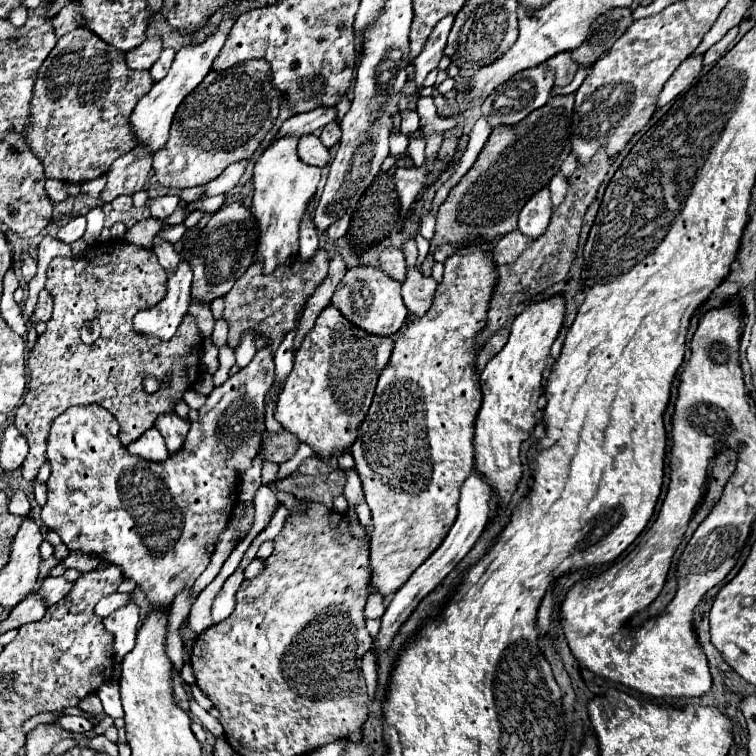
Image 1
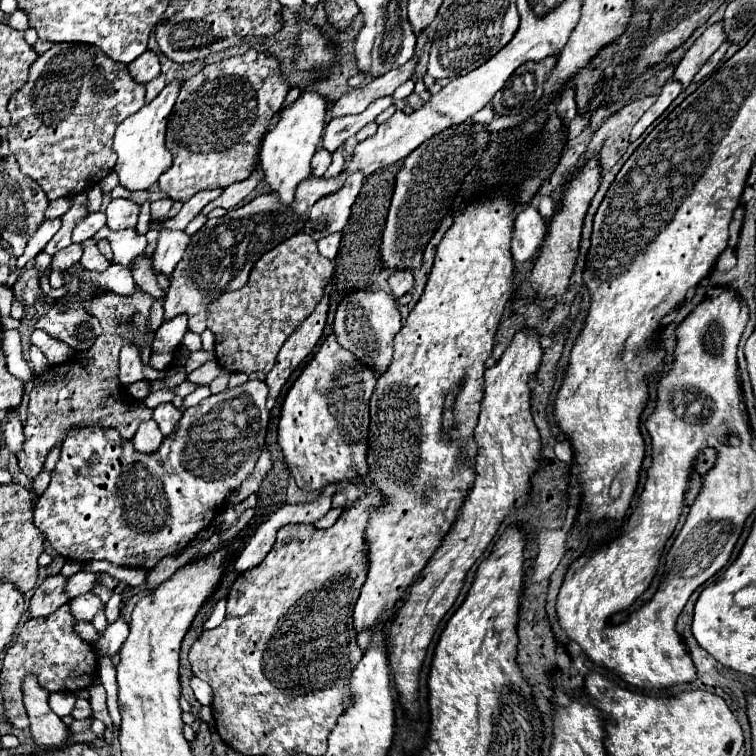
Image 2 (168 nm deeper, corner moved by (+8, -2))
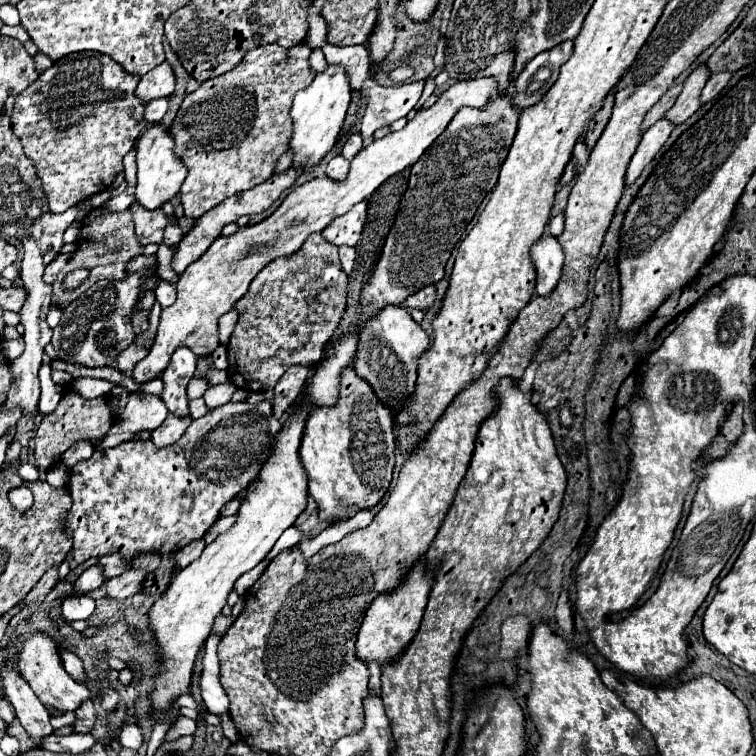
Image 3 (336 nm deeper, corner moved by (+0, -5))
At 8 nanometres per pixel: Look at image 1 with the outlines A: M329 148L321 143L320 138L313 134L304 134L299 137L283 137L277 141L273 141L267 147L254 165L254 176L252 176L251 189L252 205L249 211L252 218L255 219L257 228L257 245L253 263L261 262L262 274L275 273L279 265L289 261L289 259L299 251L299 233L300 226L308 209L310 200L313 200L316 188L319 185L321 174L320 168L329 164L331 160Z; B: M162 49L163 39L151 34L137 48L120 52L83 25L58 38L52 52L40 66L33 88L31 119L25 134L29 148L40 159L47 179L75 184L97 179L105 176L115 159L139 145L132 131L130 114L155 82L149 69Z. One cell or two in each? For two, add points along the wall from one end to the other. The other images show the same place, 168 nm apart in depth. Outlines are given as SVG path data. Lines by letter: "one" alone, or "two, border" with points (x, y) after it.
A: two, border (299, 138), (296, 146), (297, 155), (303, 162), (319, 168)
B: two, border (125, 52), (125, 63), (130, 68), (148, 70)

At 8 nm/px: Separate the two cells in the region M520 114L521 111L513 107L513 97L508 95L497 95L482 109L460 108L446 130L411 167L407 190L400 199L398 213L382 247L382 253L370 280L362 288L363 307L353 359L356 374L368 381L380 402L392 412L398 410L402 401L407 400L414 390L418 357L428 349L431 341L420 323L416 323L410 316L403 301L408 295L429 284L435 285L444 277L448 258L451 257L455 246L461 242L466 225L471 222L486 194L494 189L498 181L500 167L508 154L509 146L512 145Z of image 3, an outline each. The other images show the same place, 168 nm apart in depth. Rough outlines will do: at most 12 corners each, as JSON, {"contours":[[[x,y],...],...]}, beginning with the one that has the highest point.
{"contours":[[[460,108],[411,167],[361,321],[444,277],[521,111]],[[404,305],[358,325],[353,369],[387,409],[416,385],[431,338]]]}

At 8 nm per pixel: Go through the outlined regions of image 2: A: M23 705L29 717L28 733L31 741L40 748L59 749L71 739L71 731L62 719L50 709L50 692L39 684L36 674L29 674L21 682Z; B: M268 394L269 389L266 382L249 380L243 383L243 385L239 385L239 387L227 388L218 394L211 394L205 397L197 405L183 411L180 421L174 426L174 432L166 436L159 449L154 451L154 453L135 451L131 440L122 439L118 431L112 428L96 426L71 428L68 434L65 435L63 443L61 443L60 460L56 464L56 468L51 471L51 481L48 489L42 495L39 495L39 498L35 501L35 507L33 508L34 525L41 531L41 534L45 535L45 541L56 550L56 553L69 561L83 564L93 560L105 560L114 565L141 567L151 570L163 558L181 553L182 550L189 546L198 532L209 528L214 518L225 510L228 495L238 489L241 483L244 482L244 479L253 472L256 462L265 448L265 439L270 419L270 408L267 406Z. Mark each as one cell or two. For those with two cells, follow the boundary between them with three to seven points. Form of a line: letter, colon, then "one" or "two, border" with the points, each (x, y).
A: one
B: one

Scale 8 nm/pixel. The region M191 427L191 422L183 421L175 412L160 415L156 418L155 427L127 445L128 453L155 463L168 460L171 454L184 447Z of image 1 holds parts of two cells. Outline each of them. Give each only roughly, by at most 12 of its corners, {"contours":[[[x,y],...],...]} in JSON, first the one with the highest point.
{"contours":[[[174,412],[156,418],[168,453],[184,447],[192,423]],[[156,427],[127,445],[135,457],[155,463],[168,460],[164,439]]]}

